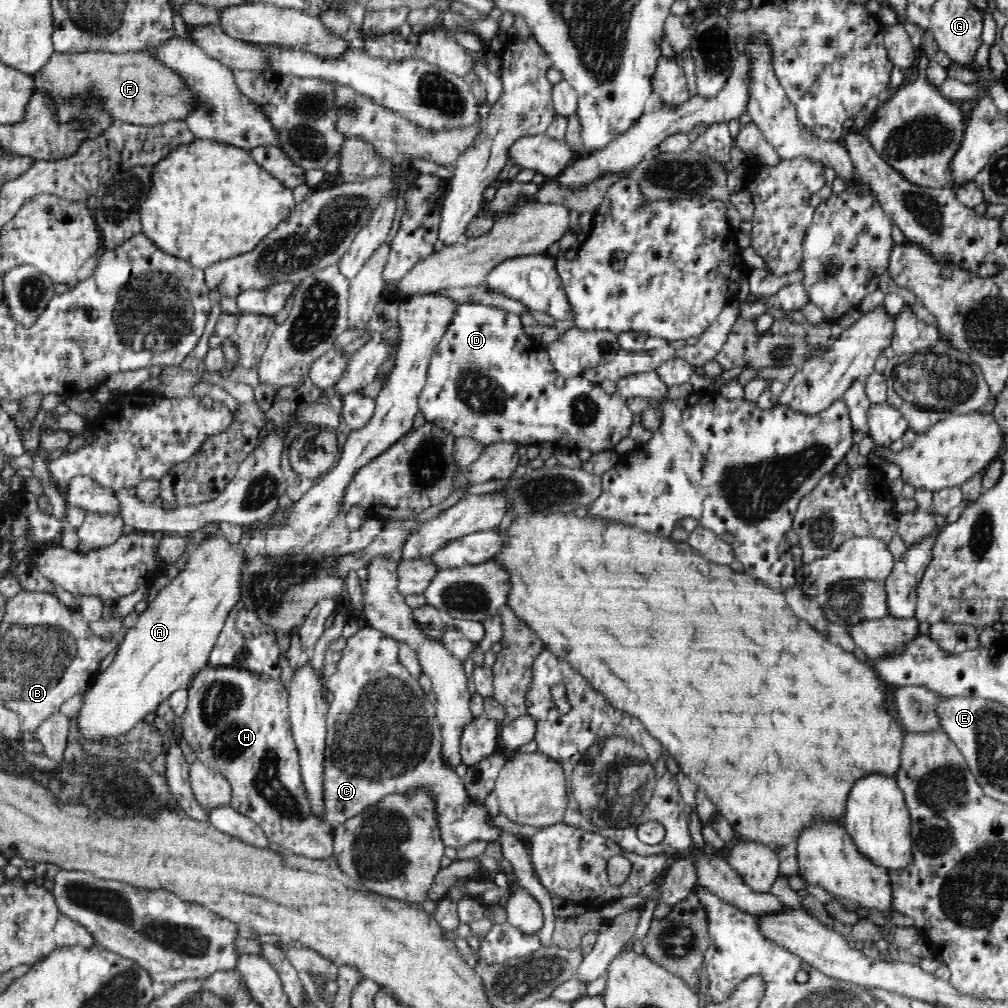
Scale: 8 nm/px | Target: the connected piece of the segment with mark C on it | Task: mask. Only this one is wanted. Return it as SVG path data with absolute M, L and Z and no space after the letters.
M372 627L362 628L359 632L356 632L354 636L348 638L344 650L342 650L342 656L340 660L336 662L336 672L332 676L323 677L324 689L332 693L334 700L330 702L327 715L326 715L326 747L325 747L325 760L324 760L324 798L326 801L326 814L324 814L324 821L330 824L333 828L342 824L345 820L352 818L355 814L362 812L364 808L378 802L384 795L404 792L408 789L414 789L416 787L426 787L428 791L436 794L436 813L438 813L438 820L440 821L440 831L442 831L442 840L444 845L454 847L464 847L472 841L484 840L486 842L493 842L498 840L500 836L501 828L490 824L492 822L492 816L488 813L484 804L476 804L469 799L466 794L463 779L457 775L455 770L446 768L440 757L440 725L437 720L436 707L428 701L428 692L422 690L418 678L410 675L410 672L400 664L400 658L398 658L400 642L385 636L380 630Z

